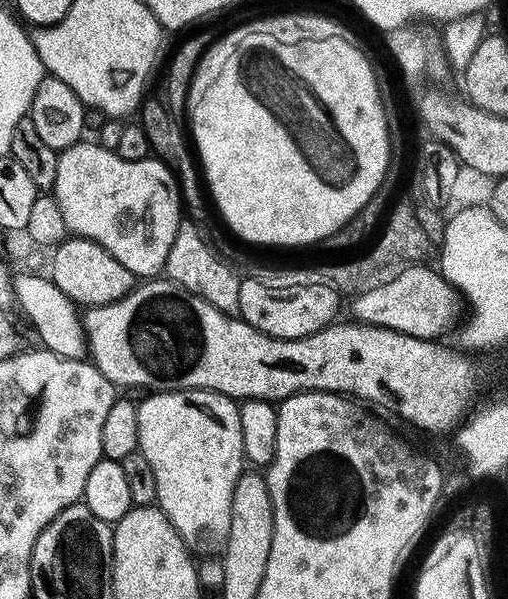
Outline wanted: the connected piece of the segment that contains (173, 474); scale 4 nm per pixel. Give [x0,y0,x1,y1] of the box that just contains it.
[138,390,246,556]

